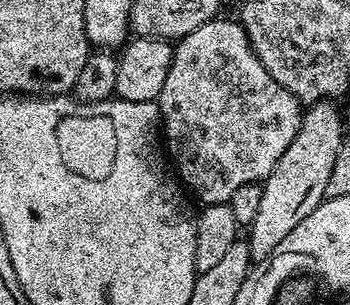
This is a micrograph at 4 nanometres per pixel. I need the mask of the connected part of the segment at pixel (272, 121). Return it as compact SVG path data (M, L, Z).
M235 19L223 20L205 23L174 42L165 87L161 87L157 98L166 156L190 196L196 202L203 201L199 203L204 206L230 202L233 191L245 187L245 183L266 181L277 167L277 159L285 155L285 147L293 143L301 120L301 103L261 67L243 26Z

